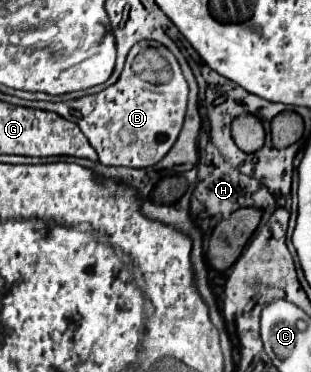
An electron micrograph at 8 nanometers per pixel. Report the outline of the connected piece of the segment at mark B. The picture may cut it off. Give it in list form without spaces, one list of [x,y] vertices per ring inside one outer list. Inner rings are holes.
[[[129,57],[117,83],[109,85],[101,93],[53,105],[41,101],[25,101],[23,105],[57,111],[67,121],[77,123],[85,133],[85,137],[89,139],[89,143],[93,145],[93,149],[97,151],[99,161],[103,165],[133,167],[133,169],[151,167],[167,155],[167,151],[173,147],[181,131],[189,89],[177,60],[171,60],[171,64],[167,65],[167,83],[143,81],[143,77],[135,73],[131,61],[133,59]]]

